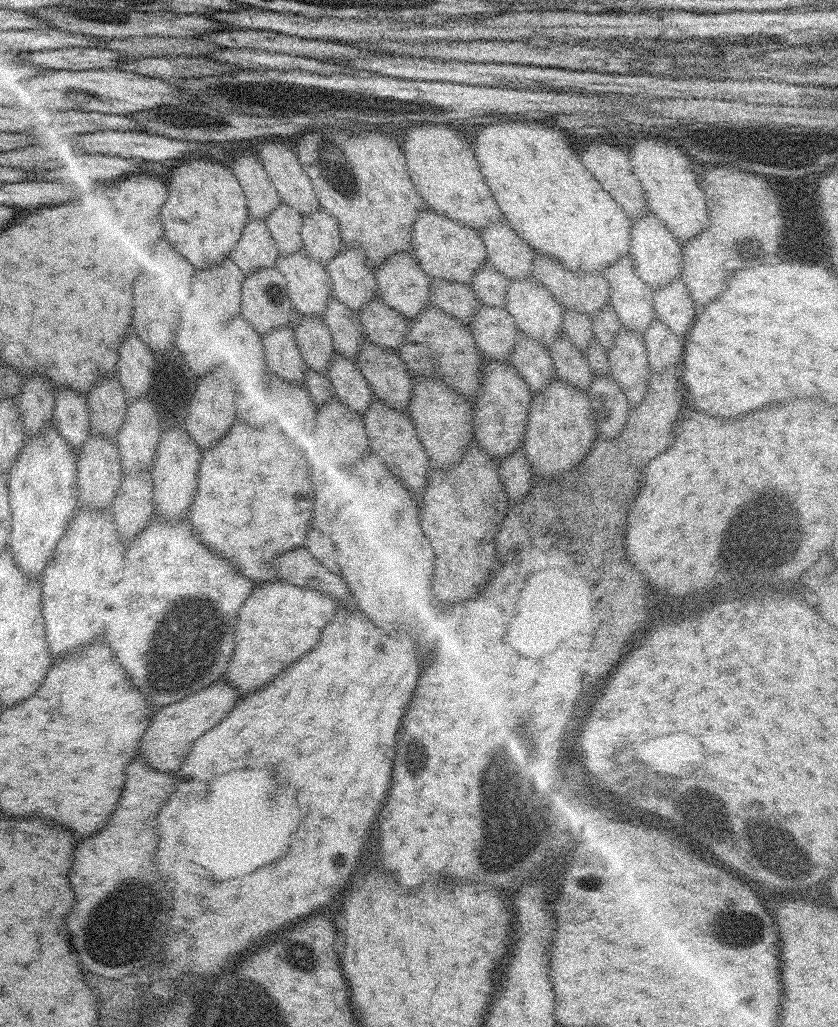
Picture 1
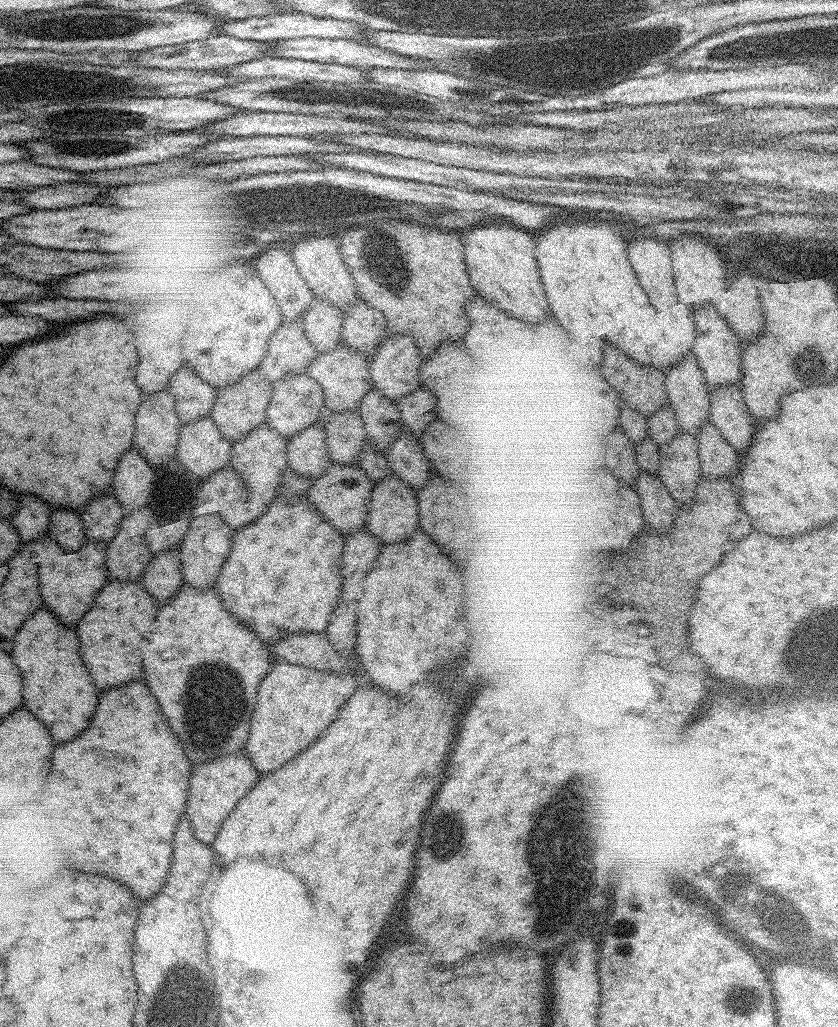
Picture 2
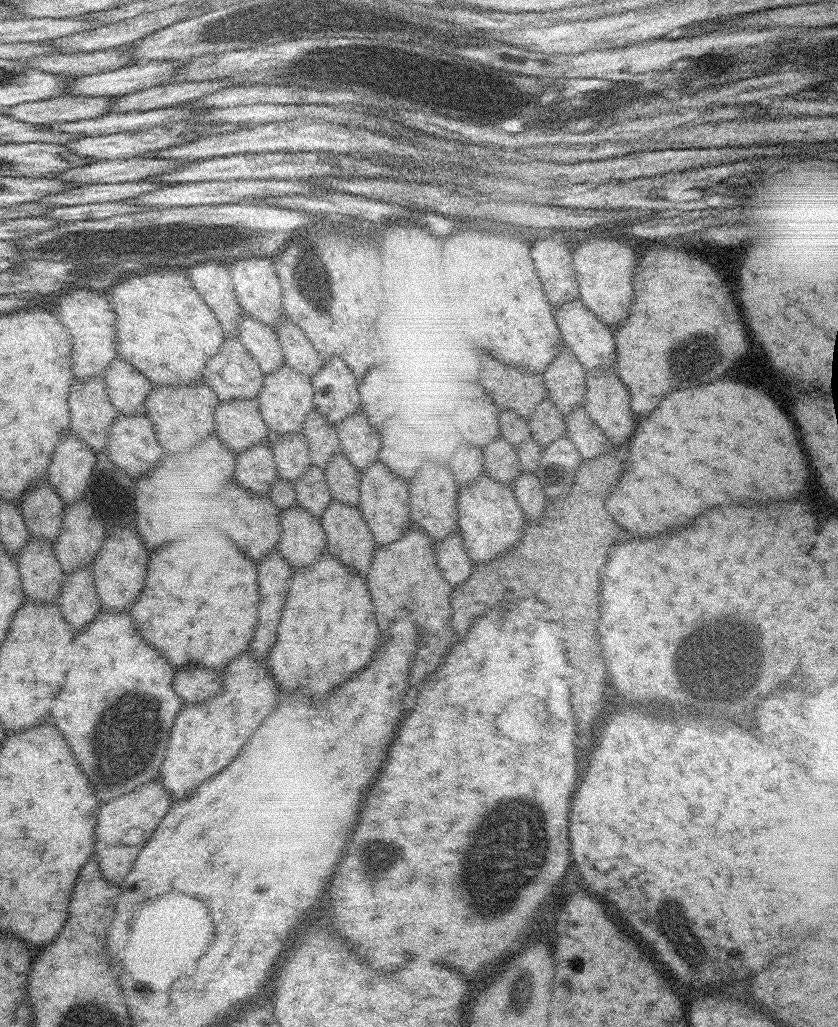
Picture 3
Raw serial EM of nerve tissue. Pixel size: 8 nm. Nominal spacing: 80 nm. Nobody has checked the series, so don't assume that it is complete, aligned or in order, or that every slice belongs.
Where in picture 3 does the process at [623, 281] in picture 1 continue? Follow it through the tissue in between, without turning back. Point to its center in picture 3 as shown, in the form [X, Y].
[565, 381]

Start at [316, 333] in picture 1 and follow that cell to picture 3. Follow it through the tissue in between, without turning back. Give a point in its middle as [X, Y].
[292, 456]

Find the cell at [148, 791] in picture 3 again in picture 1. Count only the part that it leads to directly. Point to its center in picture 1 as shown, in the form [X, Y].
[181, 723]

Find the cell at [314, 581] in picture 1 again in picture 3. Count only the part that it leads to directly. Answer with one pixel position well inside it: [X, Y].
[195, 685]

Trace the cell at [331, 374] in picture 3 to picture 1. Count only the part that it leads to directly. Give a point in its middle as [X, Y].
[353, 281]

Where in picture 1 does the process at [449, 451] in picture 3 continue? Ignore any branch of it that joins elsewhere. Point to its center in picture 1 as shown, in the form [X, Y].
[495, 331]

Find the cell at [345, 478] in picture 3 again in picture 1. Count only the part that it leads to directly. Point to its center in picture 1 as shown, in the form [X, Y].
[388, 376]

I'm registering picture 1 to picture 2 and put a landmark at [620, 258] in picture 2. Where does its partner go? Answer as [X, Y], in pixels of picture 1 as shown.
[567, 146]

